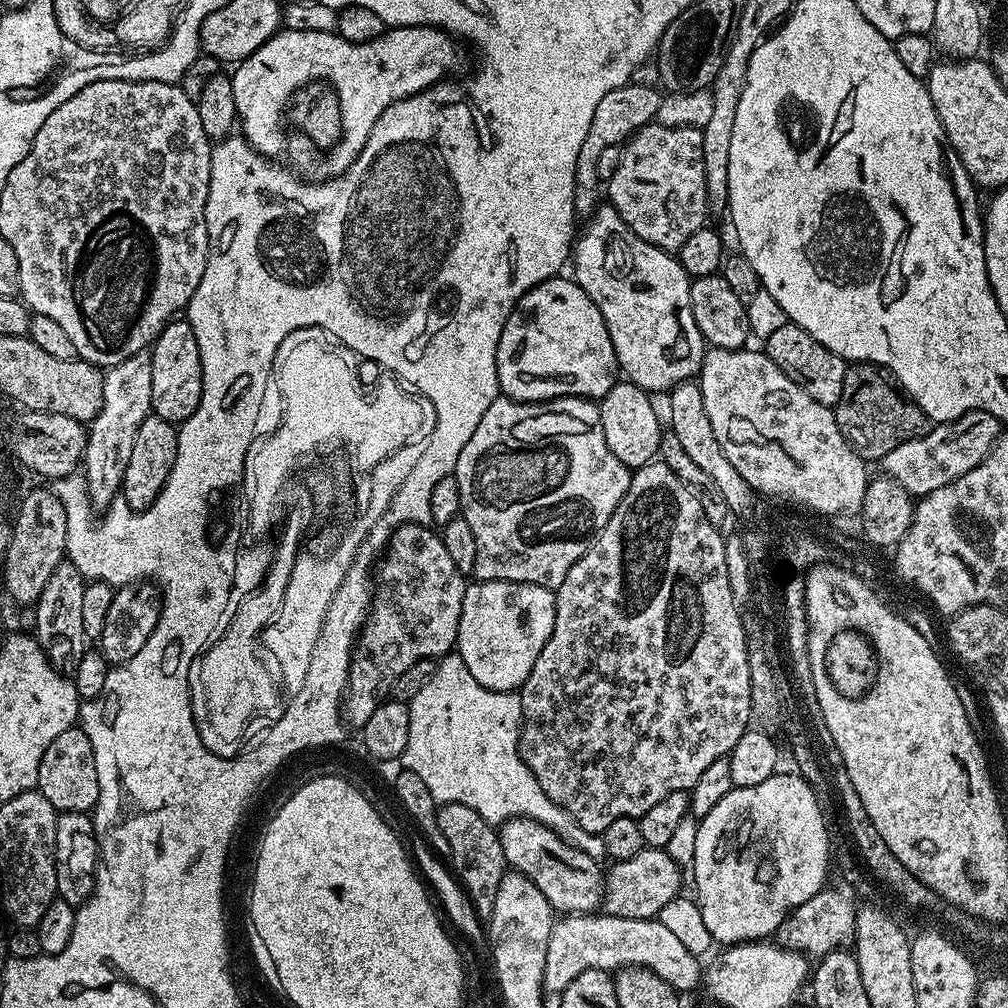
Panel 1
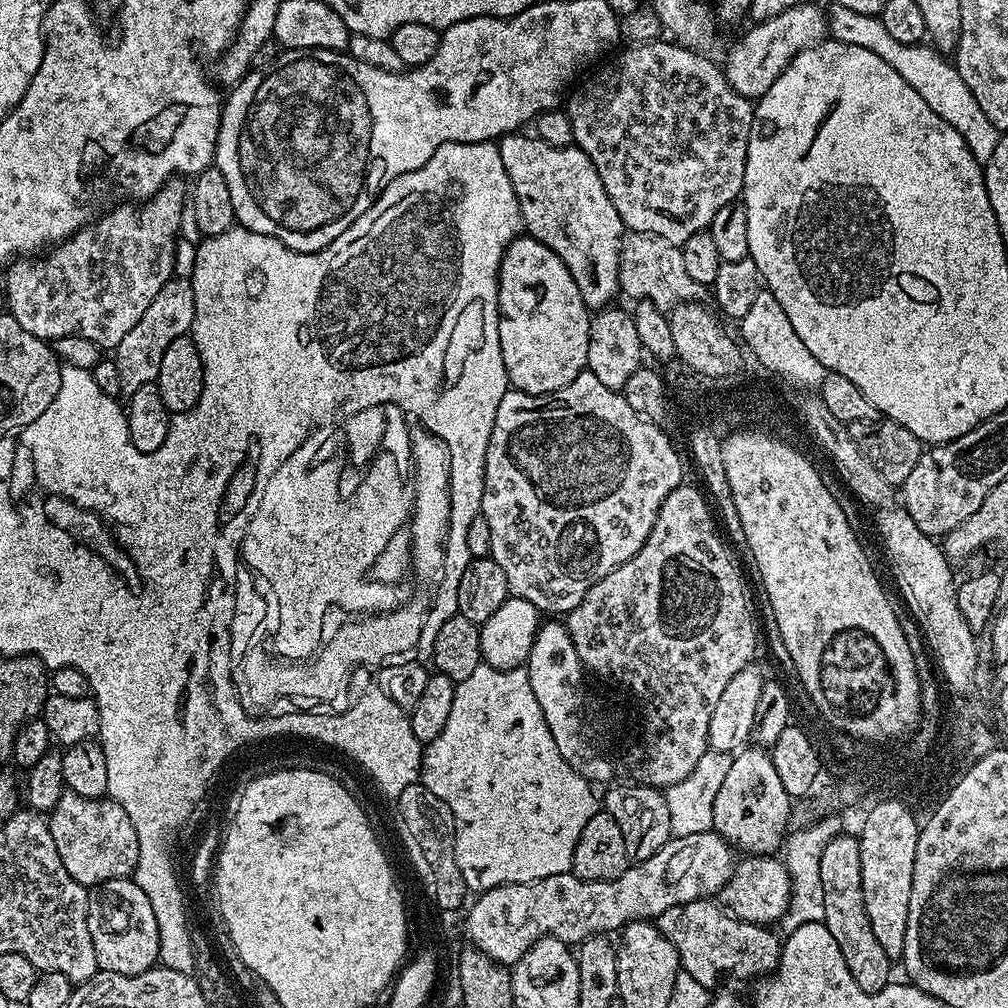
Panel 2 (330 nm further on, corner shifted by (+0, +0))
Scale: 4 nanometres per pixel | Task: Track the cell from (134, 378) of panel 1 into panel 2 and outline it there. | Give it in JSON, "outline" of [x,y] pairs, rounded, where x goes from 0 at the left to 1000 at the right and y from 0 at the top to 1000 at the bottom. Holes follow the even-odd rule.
{"outline":[[[172,276],[157,288],[153,300],[149,300],[145,312],[137,315],[137,323],[121,335],[119,342],[113,346],[113,356],[117,363],[117,371],[121,375],[121,390],[124,394],[133,391],[137,383],[155,378],[161,363],[161,351],[165,351],[165,343],[173,339],[173,335],[188,332],[192,315],[192,288],[189,277]]]}

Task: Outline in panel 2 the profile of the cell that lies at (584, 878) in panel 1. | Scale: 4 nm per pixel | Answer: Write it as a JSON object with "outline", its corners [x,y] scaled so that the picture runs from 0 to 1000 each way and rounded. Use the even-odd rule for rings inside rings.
{"outline":[[[705,892],[669,898],[655,909],[650,910],[649,916],[658,929],[673,942],[677,963],[685,966],[685,970],[689,970],[691,974],[696,974],[696,978],[703,982],[709,981],[709,976],[721,964],[726,968],[731,968],[734,972],[742,972],[745,968],[754,970],[759,966],[765,965],[770,955],[774,952],[776,933],[765,920],[757,917],[745,917],[739,913],[734,913],[731,909],[726,908],[725,905],[719,903],[713,896],[707,895]]]}

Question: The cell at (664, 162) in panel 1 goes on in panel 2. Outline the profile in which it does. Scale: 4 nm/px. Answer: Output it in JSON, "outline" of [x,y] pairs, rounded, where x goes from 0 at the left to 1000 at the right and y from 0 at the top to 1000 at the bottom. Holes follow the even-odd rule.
{"outline":[[[659,38],[651,39],[646,44],[623,46],[619,50],[620,52],[612,60],[605,61],[600,67],[592,66],[586,72],[588,75],[571,92],[568,90],[563,96],[562,110],[565,117],[565,125],[569,125],[569,143],[579,150],[581,157],[585,157],[589,169],[593,169],[593,177],[597,177],[597,185],[601,185],[601,192],[605,192],[605,200],[609,200],[609,208],[613,208],[620,227],[640,230],[663,241],[676,243],[681,240],[681,236],[685,236],[685,232],[699,229],[705,222],[708,212],[712,212],[716,204],[727,201],[737,191],[740,149],[744,141],[748,103],[722,84],[722,78],[719,77],[715,64],[709,63],[701,55],[688,52],[685,48],[679,48]]]}

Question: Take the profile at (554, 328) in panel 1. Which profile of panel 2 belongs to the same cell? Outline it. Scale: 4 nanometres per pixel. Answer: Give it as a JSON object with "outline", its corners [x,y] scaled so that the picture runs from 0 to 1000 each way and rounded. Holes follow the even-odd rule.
{"outline":[[[517,232],[504,243],[496,261],[496,287],[494,304],[494,335],[498,343],[498,359],[502,363],[504,380],[511,388],[520,389],[523,393],[540,393],[544,389],[553,389],[558,383],[569,379],[573,371],[580,368],[583,360],[583,332],[585,331],[584,307],[573,292],[573,284],[562,268],[558,256],[550,252],[538,240],[530,235]]]}

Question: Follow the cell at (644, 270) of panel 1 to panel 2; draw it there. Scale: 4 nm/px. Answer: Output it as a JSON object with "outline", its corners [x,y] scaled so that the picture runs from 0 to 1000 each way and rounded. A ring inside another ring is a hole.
{"outline":[[[509,133],[498,135],[494,146],[498,153],[498,165],[502,165],[502,173],[510,185],[510,192],[514,196],[516,217],[523,233],[538,240],[565,268],[569,280],[573,284],[573,292],[577,292],[577,300],[584,308],[602,306],[613,294],[615,244],[620,236],[621,227],[613,208],[609,208],[609,200],[605,200],[605,192],[601,192],[601,185],[597,185],[597,177],[593,177],[593,169],[581,157],[576,147],[551,147],[542,141],[533,139],[531,134]]]}

